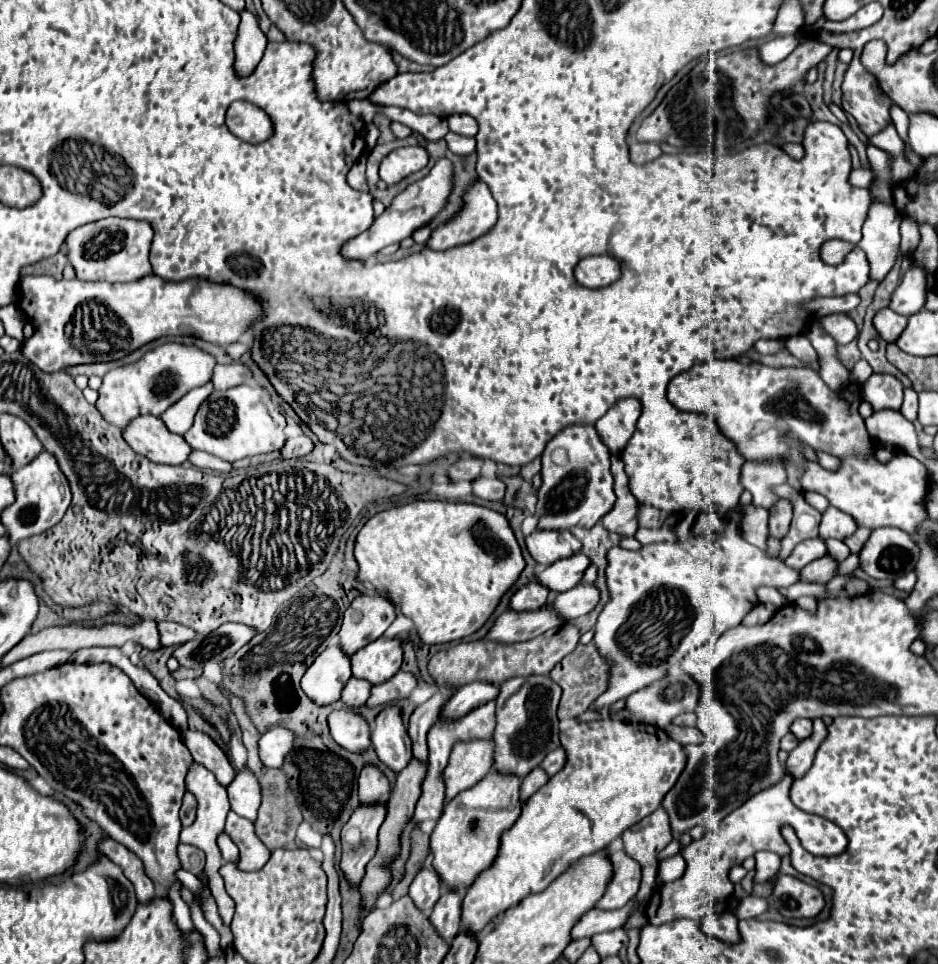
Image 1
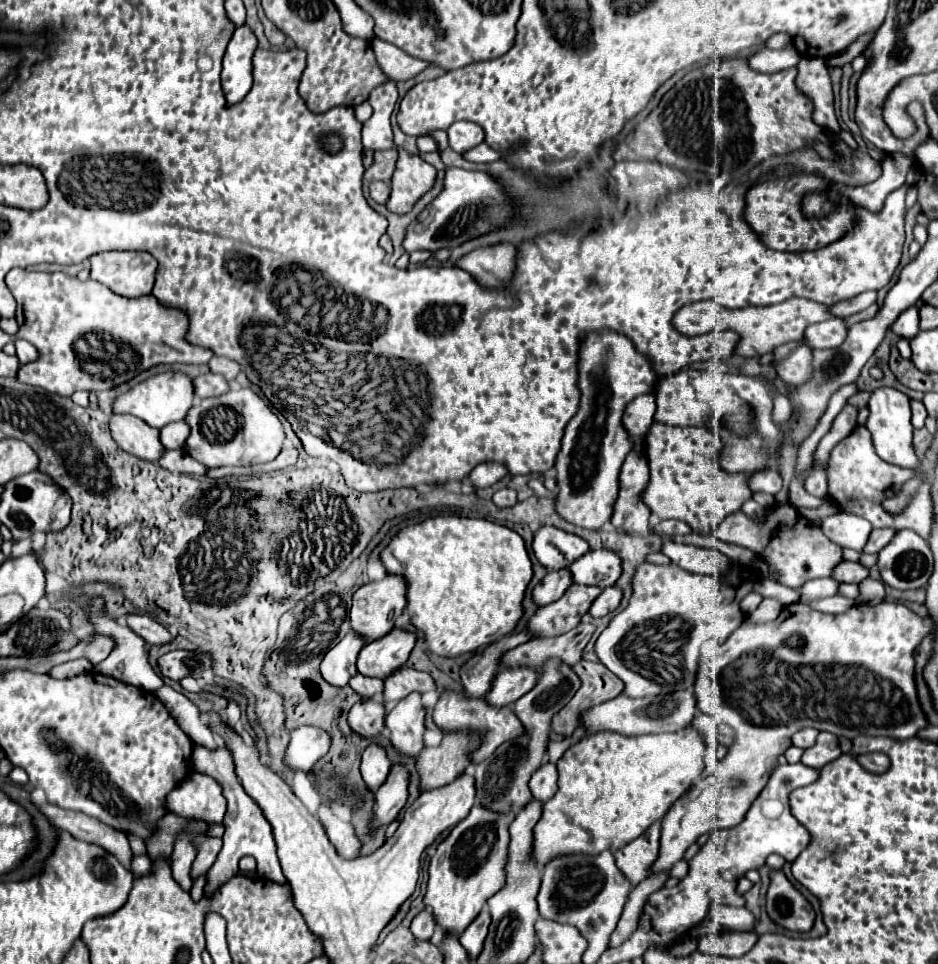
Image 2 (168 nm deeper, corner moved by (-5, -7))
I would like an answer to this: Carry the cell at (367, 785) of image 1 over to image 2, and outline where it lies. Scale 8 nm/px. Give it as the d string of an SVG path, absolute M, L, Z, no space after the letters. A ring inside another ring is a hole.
M368 745L364 755L362 755L362 765L360 765L360 773L366 781L366 785L370 789L376 789L384 783L384 779L388 777L388 771L390 771L392 763L384 751L384 747L380 745Z

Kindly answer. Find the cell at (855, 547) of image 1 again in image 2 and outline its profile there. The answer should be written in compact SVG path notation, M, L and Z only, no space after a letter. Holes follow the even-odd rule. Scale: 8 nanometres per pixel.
M874 529L864 551L866 553L878 553L880 549L884 549L892 541L894 535L896 535L896 529Z

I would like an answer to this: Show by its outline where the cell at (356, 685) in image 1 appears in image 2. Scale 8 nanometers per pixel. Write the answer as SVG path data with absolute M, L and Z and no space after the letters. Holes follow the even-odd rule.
M356 673L354 679L350 679L350 685L354 687L354 691L358 691L364 699L382 699L382 691L384 691L384 681L376 679L376 677L366 677L362 673Z

